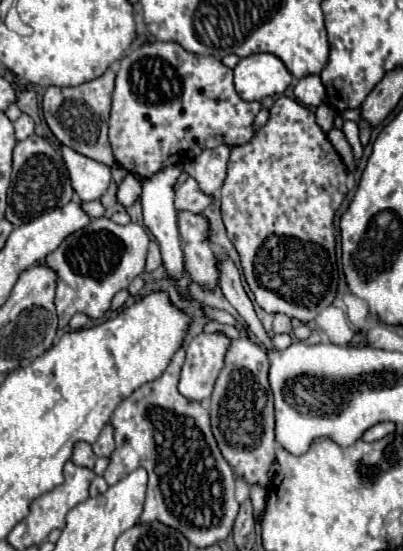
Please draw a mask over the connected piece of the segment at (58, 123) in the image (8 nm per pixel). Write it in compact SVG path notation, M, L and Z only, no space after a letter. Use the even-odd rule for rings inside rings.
M108 68L102 76L74 88L50 86L44 94L44 104L42 104L48 128L64 146L70 146L72 150L96 162L102 162L110 168L116 164L116 158L108 142L108 116L110 116L112 92L114 92L114 78L116 72Z

